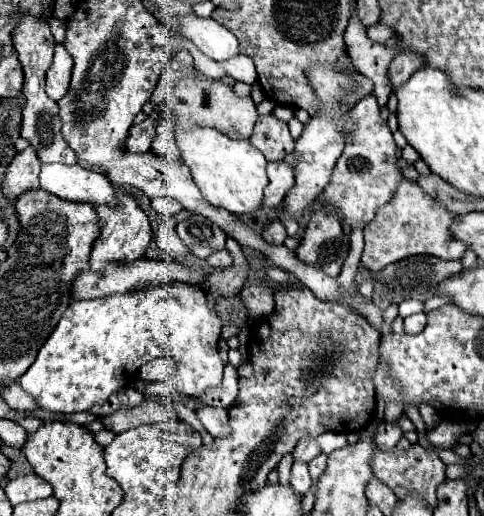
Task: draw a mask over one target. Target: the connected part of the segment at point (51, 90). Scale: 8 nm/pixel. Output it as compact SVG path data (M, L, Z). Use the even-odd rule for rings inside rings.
M55 44L53 62L45 76L45 92L51 100L59 100L67 92L69 80L71 80L71 66L73 66L73 60L65 52L63 44Z

